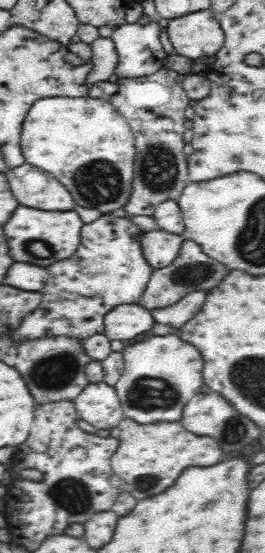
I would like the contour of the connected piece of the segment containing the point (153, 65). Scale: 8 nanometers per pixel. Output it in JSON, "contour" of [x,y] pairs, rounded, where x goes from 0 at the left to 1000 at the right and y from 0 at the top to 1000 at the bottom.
{"contour":[[[472,40],[426,52],[419,69],[445,99],[430,134],[445,141],[532,141],[626,119],[638,98],[608,80],[608,51],[592,40]]]}

